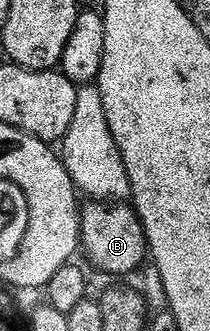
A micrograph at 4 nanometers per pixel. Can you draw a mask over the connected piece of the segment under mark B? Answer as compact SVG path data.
M92 201L80 212L80 246L94 266L108 275L128 275L139 272L145 266L149 254L148 238L135 210L128 205L109 205L104 201Z

